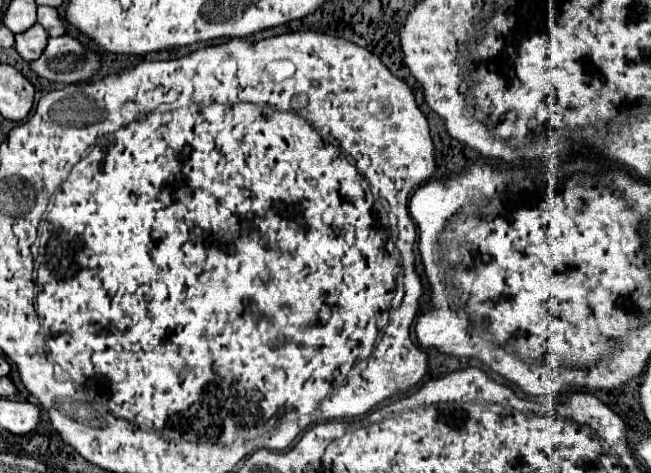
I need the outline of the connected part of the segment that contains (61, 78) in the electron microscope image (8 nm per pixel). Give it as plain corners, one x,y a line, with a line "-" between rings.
69,35
51,37
43,55
37,61
31,61
31,69
39,77
57,83
91,81
97,75
99,67
101,55

